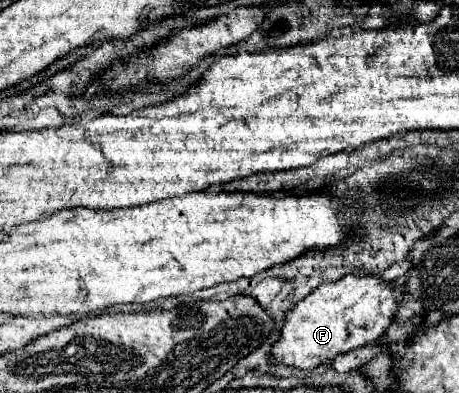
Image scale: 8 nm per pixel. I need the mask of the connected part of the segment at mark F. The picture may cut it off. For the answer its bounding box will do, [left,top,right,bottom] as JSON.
[269,273,397,369]

